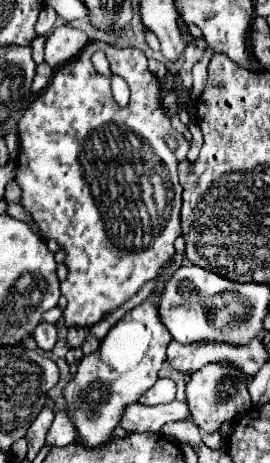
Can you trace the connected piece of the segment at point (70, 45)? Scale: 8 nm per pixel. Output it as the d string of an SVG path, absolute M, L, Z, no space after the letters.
M70 25L54 29L46 39L46 53L44 61L56 69L80 55L80 51L90 43L88 35L80 29L74 29Z

